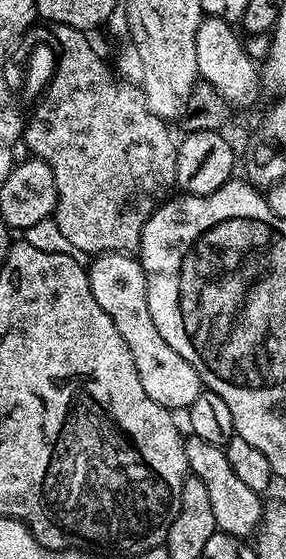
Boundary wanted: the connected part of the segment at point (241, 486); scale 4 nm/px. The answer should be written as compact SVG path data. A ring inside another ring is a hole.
M188 436L184 438L184 451L191 477L206 484L210 505L214 508L217 531L235 538L251 539L259 530L260 517L264 514L265 503L261 495L256 494L254 488L250 488L242 480L238 480L234 468L230 468L230 460L226 460L224 447L210 444L210 440Z

